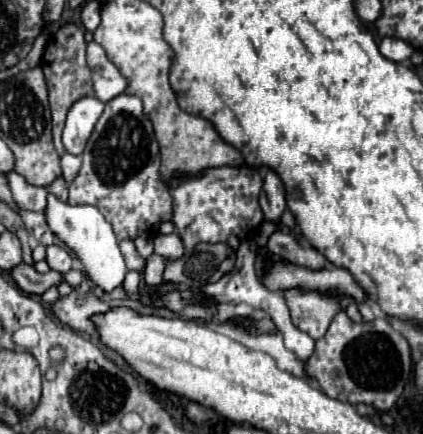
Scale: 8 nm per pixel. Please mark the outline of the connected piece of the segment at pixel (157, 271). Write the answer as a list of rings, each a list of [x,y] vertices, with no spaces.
[[[153,254],[151,258],[147,258],[147,266],[143,272],[143,278],[149,286],[161,286],[163,280],[163,268],[165,268],[165,260],[159,258],[157,254]]]

